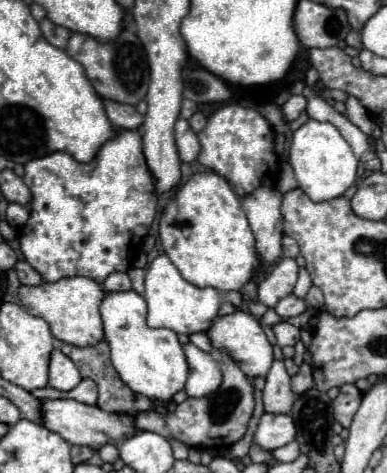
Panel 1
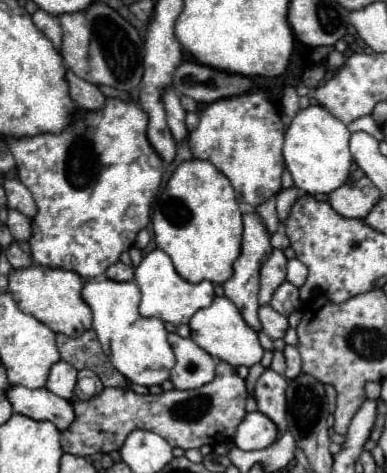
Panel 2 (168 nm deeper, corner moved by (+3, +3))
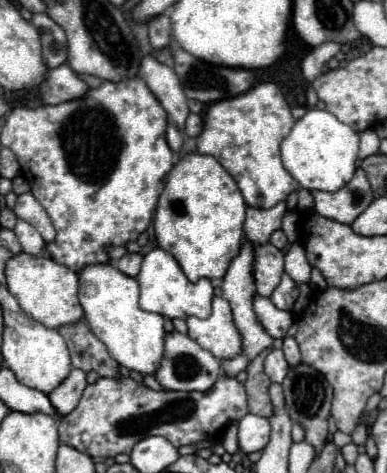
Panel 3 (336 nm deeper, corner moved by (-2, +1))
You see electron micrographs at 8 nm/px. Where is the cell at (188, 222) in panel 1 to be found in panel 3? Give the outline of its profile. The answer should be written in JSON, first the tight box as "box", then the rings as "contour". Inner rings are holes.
{"box":[154,154,246,282],"contour":[[[188,154],[168,172],[164,192],[158,198],[156,216],[154,216],[154,232],[158,246],[176,258],[176,262],[180,264],[180,268],[184,270],[190,282],[198,282],[200,278],[210,278],[210,280],[224,278],[230,262],[238,256],[238,250],[244,240],[242,214],[246,214],[246,202],[236,182],[220,166],[220,162],[212,156]]]}

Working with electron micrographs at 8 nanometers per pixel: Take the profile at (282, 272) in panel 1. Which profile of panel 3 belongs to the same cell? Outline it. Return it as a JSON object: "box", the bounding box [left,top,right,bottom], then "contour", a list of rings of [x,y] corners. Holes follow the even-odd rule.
{"box":[254,244,284,296],"contour":[[[262,244],[256,248],[254,260],[254,280],[256,292],[260,296],[270,296],[274,288],[280,284],[284,274],[284,254],[282,250],[274,248],[272,244]]]}

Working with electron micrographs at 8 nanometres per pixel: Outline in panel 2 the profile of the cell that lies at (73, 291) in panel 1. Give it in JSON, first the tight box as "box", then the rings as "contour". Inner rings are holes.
{"box":[9,264,91,336],"contour":[[[35,264],[9,274],[9,290],[17,306],[47,324],[53,332],[61,332],[65,336],[81,336],[81,332],[91,328],[91,308],[83,302],[81,288],[81,276],[63,268],[45,268]]]}

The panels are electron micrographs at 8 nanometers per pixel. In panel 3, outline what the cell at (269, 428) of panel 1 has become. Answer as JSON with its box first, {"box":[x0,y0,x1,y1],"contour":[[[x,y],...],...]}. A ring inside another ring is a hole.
{"box":[238,414,270,454],"contour":[[[246,414],[238,422],[238,442],[242,454],[262,450],[270,440],[270,422],[256,414]]]}

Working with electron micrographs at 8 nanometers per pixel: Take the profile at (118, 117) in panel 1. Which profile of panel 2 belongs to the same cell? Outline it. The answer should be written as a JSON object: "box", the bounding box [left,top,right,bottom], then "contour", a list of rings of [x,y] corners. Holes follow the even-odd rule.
{"box":[65,70,105,110],"contour":[[[67,70],[65,80],[69,84],[69,96],[71,100],[85,110],[99,110],[105,104],[105,96],[99,92],[99,88],[95,84],[89,84],[87,80],[81,80],[79,76],[75,76],[73,72]]]}

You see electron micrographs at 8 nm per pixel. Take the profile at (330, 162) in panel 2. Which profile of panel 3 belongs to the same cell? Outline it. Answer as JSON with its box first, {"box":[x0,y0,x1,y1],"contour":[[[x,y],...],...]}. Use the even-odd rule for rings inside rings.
{"box":[282,108,360,192],"contour":[[[320,108],[307,109],[282,142],[282,164],[302,188],[334,192],[346,186],[354,176],[358,146],[360,134],[340,122],[334,114]]]}

